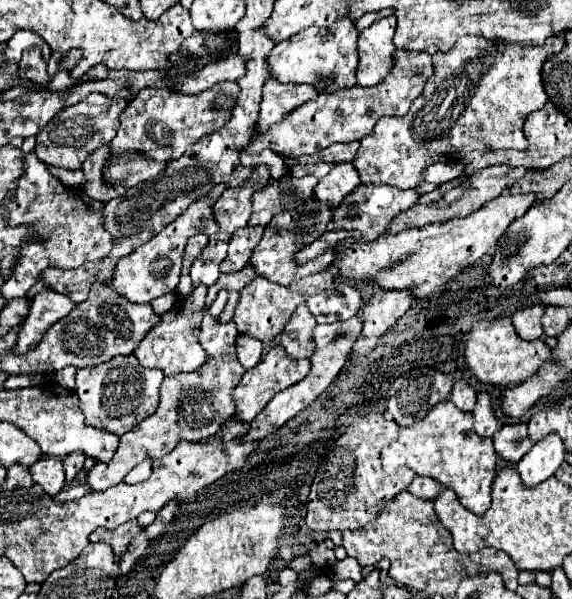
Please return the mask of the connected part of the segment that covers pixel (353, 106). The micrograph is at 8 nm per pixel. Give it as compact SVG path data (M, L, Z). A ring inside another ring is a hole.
M395 50L393 70L389 70L389 74L377 86L373 88L355 86L347 90L337 90L333 94L319 94L315 100L305 102L289 116L285 116L283 122L271 126L267 134L259 134L259 130L255 128L255 140L243 150L261 152L263 148L269 148L277 154L297 158L303 154L315 154L335 142L361 140L367 134L371 134L381 116L405 116L411 102L423 92L423 86L431 74L433 64L429 54Z

